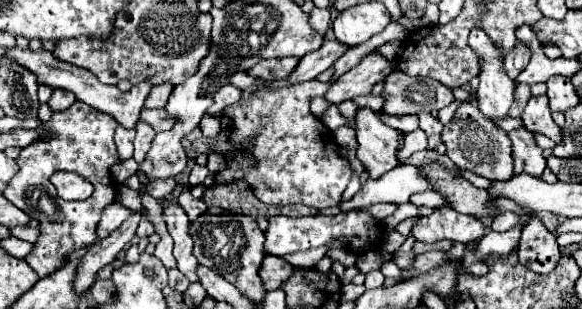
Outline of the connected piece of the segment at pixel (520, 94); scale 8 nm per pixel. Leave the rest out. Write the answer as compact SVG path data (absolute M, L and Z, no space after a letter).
M515 85L515 101L509 109L509 117L521 117L527 101L531 99L531 91L527 85Z

